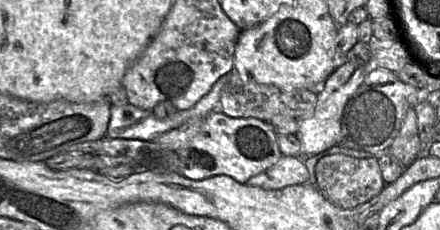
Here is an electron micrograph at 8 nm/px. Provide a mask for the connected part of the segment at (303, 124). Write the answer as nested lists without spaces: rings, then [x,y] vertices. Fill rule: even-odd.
[[[345,62],[328,76],[319,89],[316,89],[318,94],[313,116],[296,120],[299,124],[296,135],[301,142],[301,157],[303,159],[338,145],[341,137],[341,118],[344,107],[349,97],[362,84],[371,67]]]

